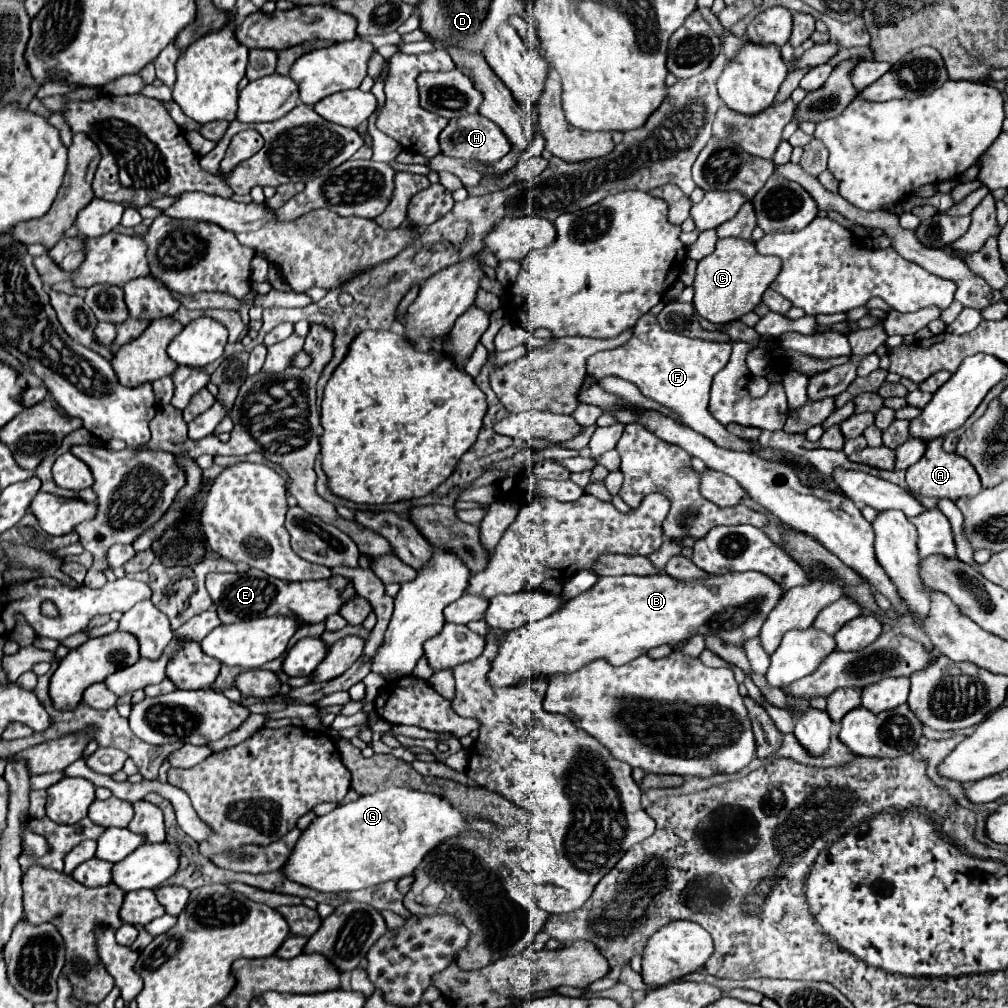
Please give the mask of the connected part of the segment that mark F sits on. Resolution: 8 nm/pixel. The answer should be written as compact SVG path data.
M644 314L636 322L636 326L632 330L632 338L626 344L622 344L614 350L598 352L586 360L586 374L596 378L596 380L602 380L608 376L618 376L622 380L628 380L628 382L636 384L638 390L646 398L678 412L686 426L690 426L692 430L696 430L702 436L706 436L708 440L712 440L716 446L736 450L736 452L752 452L752 454L758 454L760 458L770 460L770 462L792 464L802 482L806 482L810 486L826 488L828 492L842 494L838 484L834 484L832 478L814 474L810 470L810 464L804 458L798 458L798 456L794 456L786 450L780 450L780 448L770 448L770 446L762 446L758 442L742 440L738 436L732 436L722 424L716 424L714 416L706 410L708 408L708 394L710 394L710 384L712 384L714 374L720 368L724 368L724 364L728 362L730 348L732 346L728 342L708 342L708 340L688 338L688 336L682 336L676 332L666 332L660 328L656 316Z

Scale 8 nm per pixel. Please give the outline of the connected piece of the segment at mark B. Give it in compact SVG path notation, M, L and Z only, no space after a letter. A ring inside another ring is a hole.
M758 572L708 576L700 582L678 582L668 574L602 576L590 590L568 600L554 614L500 636L488 684L504 688L534 678L550 680L556 674L572 674L598 658L622 666L654 646L676 644L694 634L714 634L724 642L742 646L744 640L760 634L768 612L782 594L778 584Z

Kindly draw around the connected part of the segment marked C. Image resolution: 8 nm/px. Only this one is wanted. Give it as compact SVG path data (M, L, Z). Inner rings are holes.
M722 238L716 242L714 252L698 262L698 272L694 280L694 308L702 318L714 324L738 320L760 304L764 290L776 280L780 270L782 260L756 252L752 240Z

